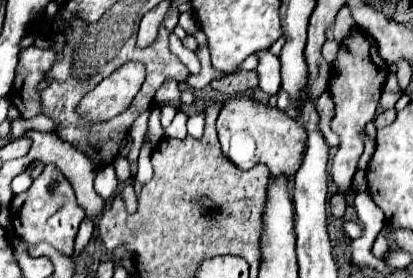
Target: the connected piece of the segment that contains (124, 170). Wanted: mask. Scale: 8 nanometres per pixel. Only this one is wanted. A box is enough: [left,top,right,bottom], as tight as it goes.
[112,156,130,182]

